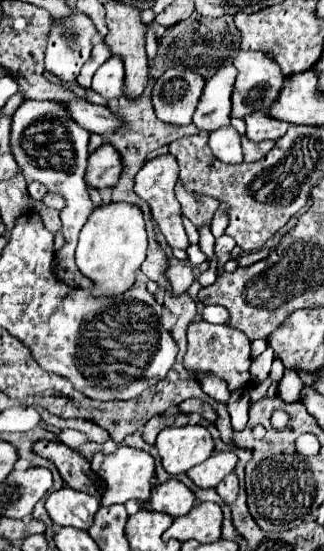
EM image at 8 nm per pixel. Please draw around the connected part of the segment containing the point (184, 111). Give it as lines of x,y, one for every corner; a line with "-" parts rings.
166,69
154,83
152,89
152,103
154,103
154,111
156,117
164,123
174,123
174,125
188,125
192,123
192,115
194,109
198,105
198,99
202,95
204,89
204,79
198,73
186,71
184,75
180,75
180,69

